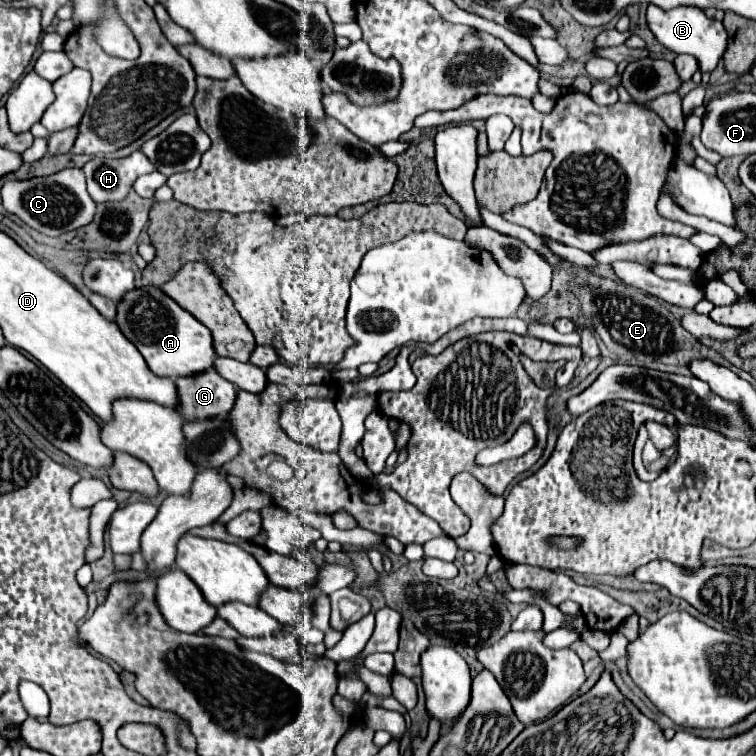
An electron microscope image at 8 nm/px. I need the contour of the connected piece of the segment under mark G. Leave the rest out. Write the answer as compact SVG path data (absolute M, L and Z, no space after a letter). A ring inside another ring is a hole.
M214 369L192 379L176 379L178 409L188 421L204 421L228 415L236 401L236 387L222 379Z

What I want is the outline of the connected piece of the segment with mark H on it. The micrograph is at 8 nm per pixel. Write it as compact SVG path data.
M136 151L124 159L94 157L82 171L86 173L88 193L96 203L118 203L126 199L140 175L154 171L154 165L142 151Z

